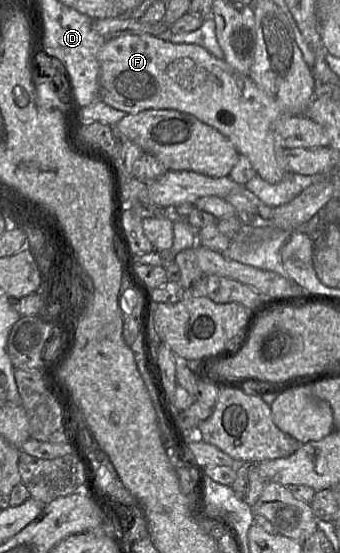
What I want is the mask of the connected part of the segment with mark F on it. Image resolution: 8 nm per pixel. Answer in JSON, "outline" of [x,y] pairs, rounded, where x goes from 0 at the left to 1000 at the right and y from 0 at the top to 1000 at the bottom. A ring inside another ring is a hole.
{"outline":[[[376,61],[318,72],[285,105],[294,116],[291,179],[324,193],[371,206],[435,197],[503,197],[559,206],[662,246],[706,280],[735,289],[753,315],[779,327],[818,331],[856,315],[841,304],[841,269],[806,237],[809,219],[841,204],[735,137],[697,130],[662,108],[629,103],[591,83],[518,80],[447,61]]]}

